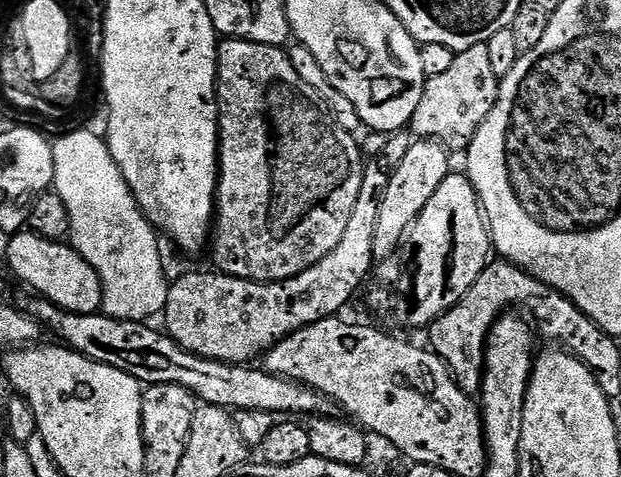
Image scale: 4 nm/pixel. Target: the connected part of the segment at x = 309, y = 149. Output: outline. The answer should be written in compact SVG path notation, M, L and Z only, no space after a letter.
M224 38L216 51L220 180L216 183L216 217L210 239L215 269L251 282L296 278L338 248L338 240L354 216L358 192L362 192L365 155L360 155L357 135L346 132L322 96L294 72L287 49L245 38Z

